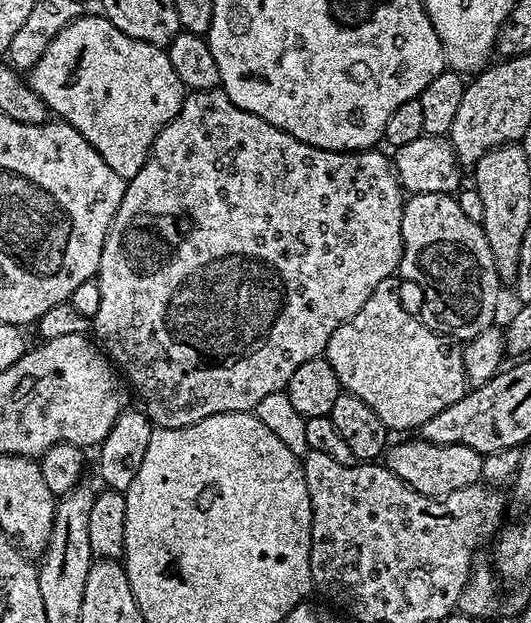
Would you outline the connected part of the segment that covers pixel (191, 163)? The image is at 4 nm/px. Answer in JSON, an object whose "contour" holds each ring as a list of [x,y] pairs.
{"contour":[[[220,87],[207,89],[201,93],[192,91],[185,96],[184,105],[178,111],[178,115],[161,131],[158,139],[154,139],[152,149],[148,152],[148,158],[142,167],[142,171],[138,171],[138,175],[134,175],[127,182],[122,203],[118,207],[118,211],[108,228],[108,234],[102,247],[100,272],[95,278],[98,287],[102,291],[102,303],[98,303],[98,315],[94,319],[94,325],[100,329],[100,335],[104,337],[104,341],[107,341],[104,351],[124,377],[131,374],[132,382],[139,385],[140,393],[143,393],[144,397],[147,398],[142,411],[152,420],[153,426],[162,429],[177,429],[178,427],[186,427],[187,425],[198,423],[210,415],[218,415],[219,413],[247,413],[255,410],[256,405],[262,403],[262,399],[266,399],[266,395],[287,390],[290,375],[294,375],[294,371],[298,371],[298,367],[302,367],[302,363],[321,356],[324,348],[328,346],[330,335],[334,335],[334,331],[338,331],[338,327],[342,327],[342,323],[346,323],[354,315],[358,315],[362,303],[366,303],[366,299],[370,299],[370,295],[374,295],[374,291],[379,285],[383,285],[389,280],[388,276],[391,273],[395,274],[399,270],[400,256],[404,253],[404,244],[402,243],[402,211],[404,210],[406,194],[400,188],[400,181],[396,177],[396,170],[393,162],[390,160],[389,154],[387,157],[386,154],[379,153],[380,151],[379,148],[373,147],[354,153],[339,153],[338,151],[319,149],[313,145],[307,145],[298,139],[294,139],[294,135],[290,135],[286,130],[274,127],[270,123],[266,123],[266,119],[262,119],[258,115],[254,115],[250,111],[238,107],[224,94],[223,88]]]}

